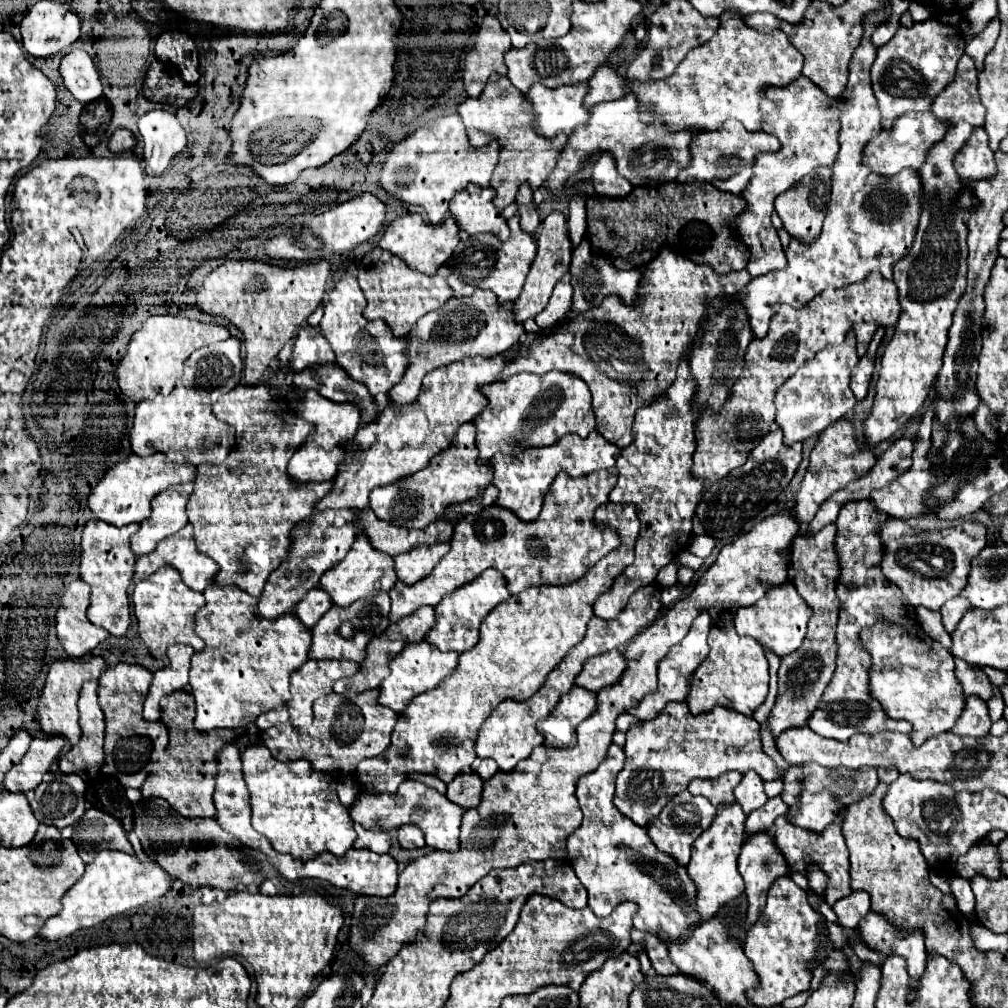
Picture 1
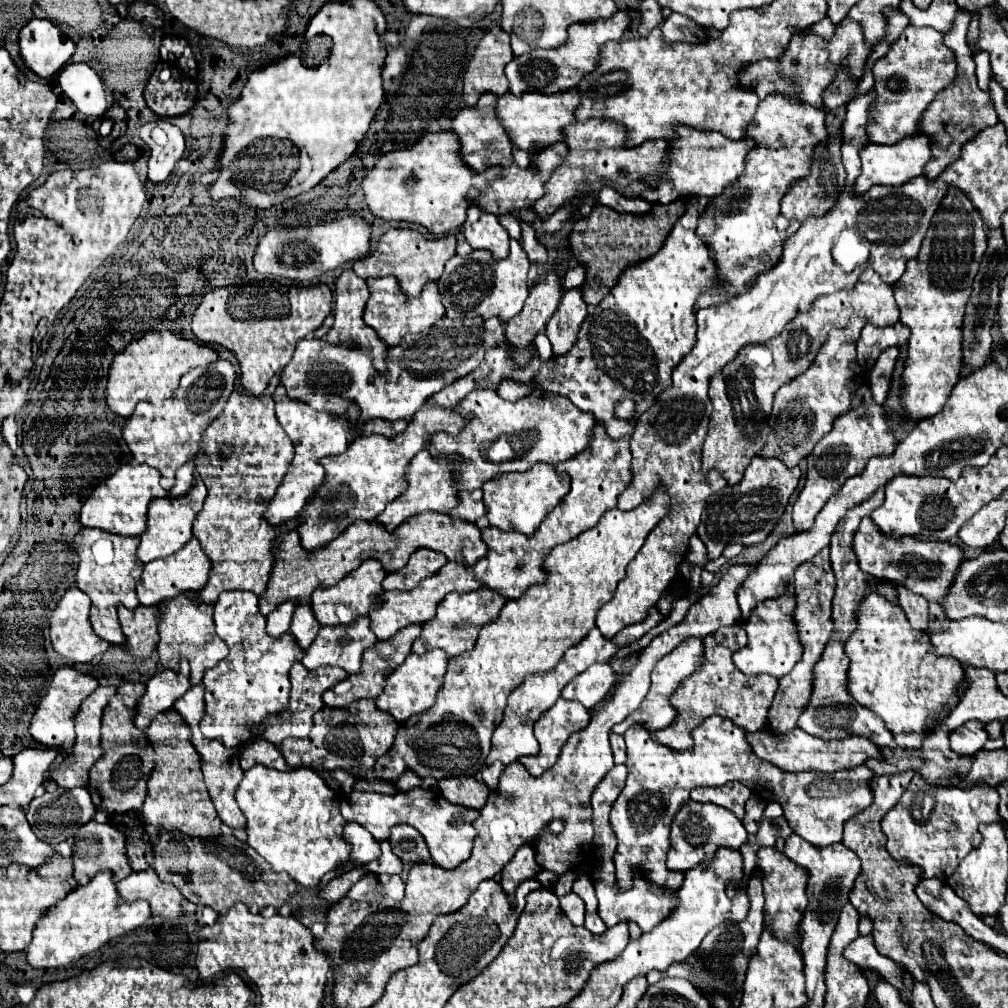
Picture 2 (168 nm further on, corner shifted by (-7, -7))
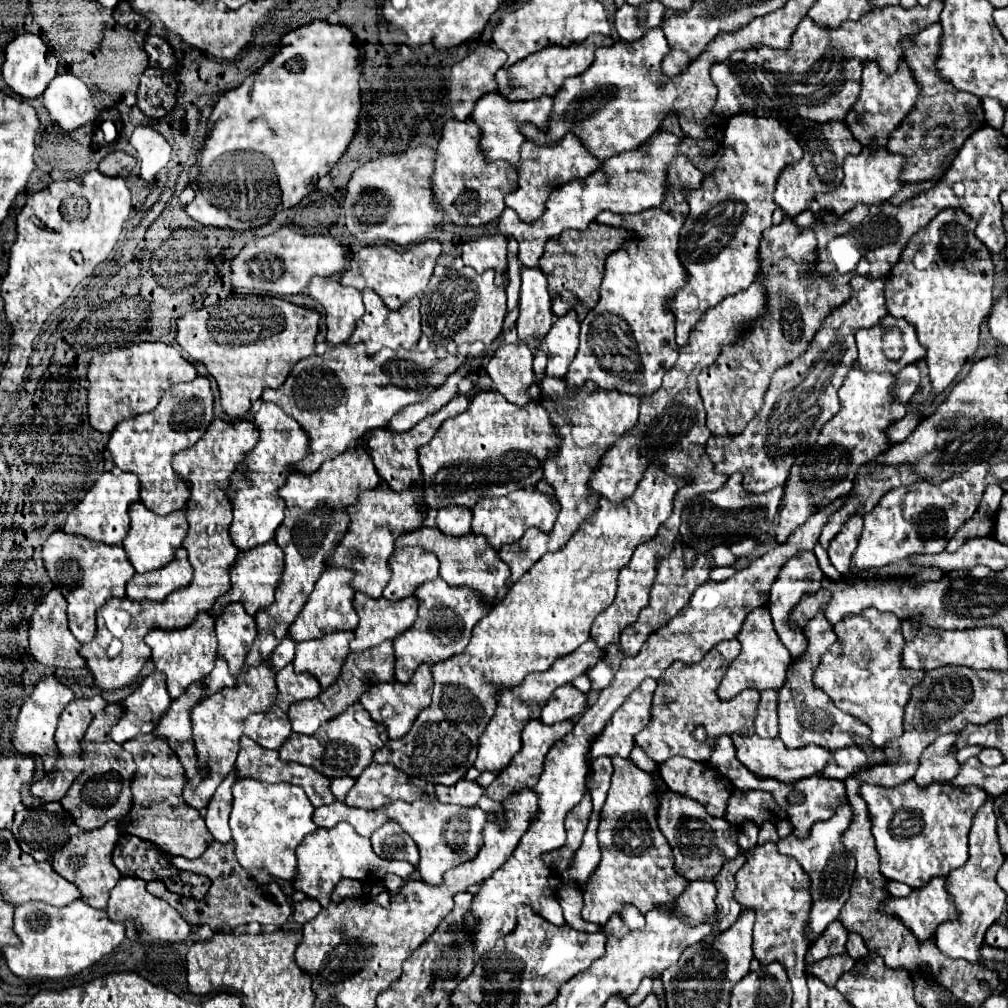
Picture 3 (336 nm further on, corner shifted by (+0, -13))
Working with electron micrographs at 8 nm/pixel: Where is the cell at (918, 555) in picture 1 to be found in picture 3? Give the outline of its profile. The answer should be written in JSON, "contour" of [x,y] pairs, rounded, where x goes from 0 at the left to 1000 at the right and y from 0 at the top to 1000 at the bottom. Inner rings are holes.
{"contour":[[[844,512],[840,516],[840,520],[832,526],[832,530],[824,536],[822,540],[822,556],[824,560],[834,567],[834,569],[842,569],[842,560],[844,560],[844,552],[850,544],[850,536],[854,532],[854,524],[856,524],[856,514]]]}

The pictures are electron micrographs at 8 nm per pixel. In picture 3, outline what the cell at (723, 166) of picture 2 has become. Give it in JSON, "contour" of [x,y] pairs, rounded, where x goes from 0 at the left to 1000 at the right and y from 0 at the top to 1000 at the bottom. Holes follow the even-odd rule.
{"contour":[[[650,131],[642,141],[638,141],[634,147],[612,153],[604,159],[600,159],[588,173],[584,173],[578,179],[568,179],[564,183],[557,183],[547,190],[547,194],[541,200],[541,210],[537,218],[531,218],[529,222],[521,222],[521,228],[517,234],[511,234],[511,210],[507,206],[501,206],[493,228],[501,236],[511,236],[515,240],[515,260],[521,266],[533,264],[541,240],[551,234],[553,230],[561,226],[580,228],[594,210],[606,208],[610,212],[632,212],[642,206],[656,204],[660,196],[660,177],[662,177],[662,163],[672,155],[680,153],[689,165],[693,165],[699,173],[707,169],[707,163],[711,161],[711,155],[701,157],[701,153],[691,153],[691,141],[686,137],[670,137],[666,131]]]}

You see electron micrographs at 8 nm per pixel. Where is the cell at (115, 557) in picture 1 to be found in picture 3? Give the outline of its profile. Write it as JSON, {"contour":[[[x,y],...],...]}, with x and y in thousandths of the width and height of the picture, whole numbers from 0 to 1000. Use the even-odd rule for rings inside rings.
{"contour":[[[53,528],[43,540],[43,560],[51,577],[61,583],[66,595],[68,623],[78,637],[88,637],[94,633],[94,607],[108,593],[124,591],[124,579],[130,573],[130,560],[122,558],[124,546],[120,542],[100,542],[94,544],[92,536],[84,532],[68,532],[64,528]],[[102,550],[108,550],[102,552]],[[116,550],[116,552],[114,552]]]}

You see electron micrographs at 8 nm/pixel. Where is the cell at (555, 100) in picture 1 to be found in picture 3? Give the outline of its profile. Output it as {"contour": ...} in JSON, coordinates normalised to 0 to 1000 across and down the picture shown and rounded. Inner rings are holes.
{"contour":[[[489,91],[485,95],[479,95],[473,101],[473,105],[471,105],[467,115],[469,115],[469,121],[475,123],[475,129],[477,129],[477,147],[479,147],[479,153],[481,153],[483,161],[501,159],[501,161],[507,161],[509,165],[513,165],[515,147],[521,141],[519,133],[515,131],[515,125],[519,121],[529,121],[531,125],[541,127],[543,119],[545,119],[547,105],[549,105],[549,99],[545,95],[529,97],[529,99],[523,99],[523,101],[503,101],[493,91]]]}

